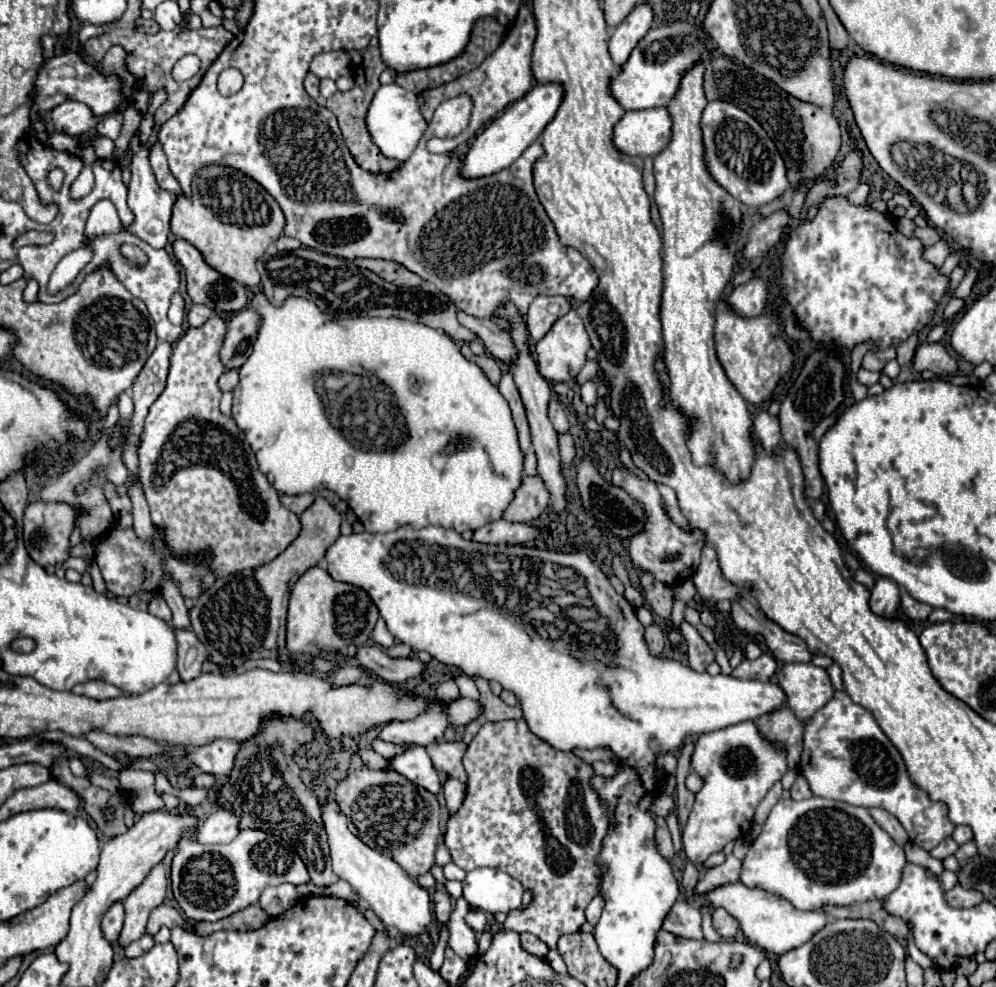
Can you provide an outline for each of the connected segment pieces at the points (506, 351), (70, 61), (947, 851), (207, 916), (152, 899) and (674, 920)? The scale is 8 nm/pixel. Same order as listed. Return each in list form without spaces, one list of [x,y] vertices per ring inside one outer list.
[[[460,309],[456,313],[456,317],[458,317],[458,321],[464,327],[468,327],[474,335],[478,335],[482,339],[486,351],[492,357],[496,357],[496,359],[500,359],[504,363],[514,357],[514,347],[512,347],[510,335],[506,331],[502,331],[494,321],[490,321],[490,319],[476,319],[476,317],[460,311]]]
[[[68,49],[62,55],[54,55],[42,69],[40,75],[36,79],[36,103],[32,107],[32,111],[48,111],[52,107],[56,107],[58,103],[66,101],[66,99],[74,99],[74,101],[82,101],[86,105],[92,107],[94,115],[116,115],[122,117],[122,113],[118,111],[124,95],[122,95],[122,79],[118,75],[104,75],[102,69],[98,71],[98,65],[90,63],[80,49]]]
[[[948,837],[948,839],[944,839],[938,847],[934,847],[934,849],[930,851],[930,855],[936,857],[936,859],[946,859],[946,857],[954,855],[956,849],[958,849],[958,843],[956,843],[952,837]]]
[[[242,829],[238,837],[226,845],[222,843],[202,845],[202,843],[188,843],[186,839],[182,839],[172,859],[172,893],[180,909],[192,921],[220,921],[236,911],[246,909],[248,905],[258,903],[262,891],[268,885],[280,885],[280,883],[300,885],[306,881],[310,881],[310,875],[300,855],[296,853],[296,849],[290,843],[286,843],[280,835],[274,835],[262,829]]]
[[[156,865],[150,875],[124,899],[126,921],[118,937],[118,945],[126,949],[132,941],[138,941],[146,933],[146,923],[154,907],[162,905],[166,897],[166,871],[164,865]]]
[[[676,901],[670,913],[664,919],[664,930],[674,933],[676,937],[686,937],[686,939],[702,939],[702,919],[700,911],[694,909],[686,901]]]

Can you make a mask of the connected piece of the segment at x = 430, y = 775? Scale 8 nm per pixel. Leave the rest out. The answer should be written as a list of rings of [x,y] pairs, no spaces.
[[[418,745],[408,747],[404,753],[400,753],[392,759],[390,767],[396,773],[404,775],[412,783],[428,789],[434,795],[440,791],[440,777],[436,773],[436,769],[432,767],[432,761],[424,747],[418,747]]]

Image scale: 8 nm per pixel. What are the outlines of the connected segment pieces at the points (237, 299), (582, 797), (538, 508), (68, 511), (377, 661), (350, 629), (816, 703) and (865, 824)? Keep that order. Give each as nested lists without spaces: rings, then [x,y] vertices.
[[[176,239],[172,243],[172,249],[174,249],[174,257],[178,259],[180,267],[184,269],[184,277],[186,277],[186,293],[190,295],[190,299],[194,303],[204,303],[212,309],[218,309],[218,311],[224,311],[224,313],[230,313],[230,311],[240,311],[246,307],[248,299],[246,299],[246,291],[240,283],[236,281],[230,281],[230,279],[224,279],[220,273],[216,273],[214,269],[210,269],[206,265],[206,261],[202,259],[202,253],[190,245],[188,241],[184,239]]]
[[[518,719],[518,721],[496,721],[496,723],[488,721],[488,723],[484,723],[480,727],[480,731],[474,735],[474,739],[470,741],[470,745],[468,745],[468,751],[464,755],[464,769],[468,773],[466,797],[464,797],[464,803],[460,805],[460,809],[456,813],[448,815],[448,819],[446,819],[446,833],[444,833],[444,843],[448,847],[448,853],[450,853],[452,861],[458,867],[462,867],[464,871],[472,871],[476,867],[496,867],[496,869],[512,875],[514,879],[522,881],[524,887],[532,889],[534,897],[532,897],[532,903],[528,905],[528,909],[524,909],[524,911],[510,911],[508,913],[508,919],[506,919],[506,927],[512,929],[512,931],[528,931],[528,933],[536,935],[540,941],[544,941],[550,949],[556,949],[558,939],[562,935],[570,935],[570,933],[580,931],[582,923],[586,921],[584,909],[598,895],[600,883],[602,883],[602,875],[606,871],[604,865],[598,863],[598,857],[600,857],[600,851],[602,851],[602,841],[604,841],[604,837],[608,833],[610,815],[608,815],[608,805],[602,801],[602,797],[590,785],[590,779],[596,775],[596,771],[592,769],[592,765],[584,763],[572,751],[568,751],[568,753],[566,751],[558,751],[552,745],[548,745],[546,741],[542,741],[540,737],[536,737],[528,729],[526,719]]]
[[[540,475],[522,477],[520,487],[514,491],[514,499],[504,511],[506,521],[518,521],[528,523],[536,519],[550,503],[550,491],[546,489]]]
[[[40,499],[30,503],[24,511],[24,541],[28,555],[42,567],[64,563],[70,557],[70,535],[78,517],[80,511],[68,503],[46,503]]]
[[[374,645],[360,647],[356,651],[356,663],[386,683],[406,683],[406,679],[414,679],[426,671],[426,665],[420,659],[392,659],[382,647]]]
[[[308,569],[290,593],[286,647],[292,655],[314,655],[324,651],[344,651],[348,645],[364,645],[370,641],[378,619],[378,609],[360,587],[334,581],[326,569]]]
[[[784,663],[776,671],[776,679],[788,697],[788,707],[802,721],[834,695],[828,671],[812,663]]]
[[[810,797],[802,801],[780,799],[770,811],[760,835],[748,847],[748,853],[742,861],[740,881],[746,887],[758,887],[768,893],[780,895],[786,901],[790,901],[796,909],[820,911],[832,905],[844,907],[870,899],[888,897],[900,885],[906,863],[908,861],[904,849],[898,847],[892,841],[892,837],[876,825],[868,809],[824,797]]]

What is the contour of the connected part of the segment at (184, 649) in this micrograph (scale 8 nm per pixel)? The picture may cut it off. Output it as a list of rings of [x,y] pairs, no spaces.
[[[174,629],[178,641],[178,673],[182,681],[194,679],[202,673],[206,647],[196,639],[192,629]]]

